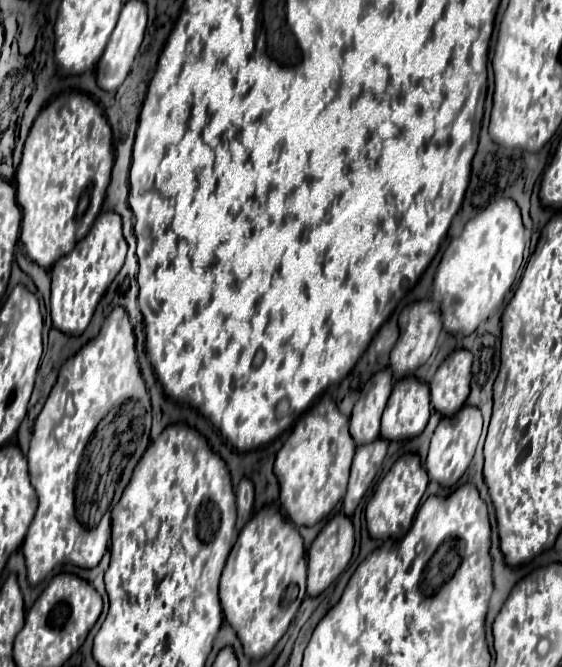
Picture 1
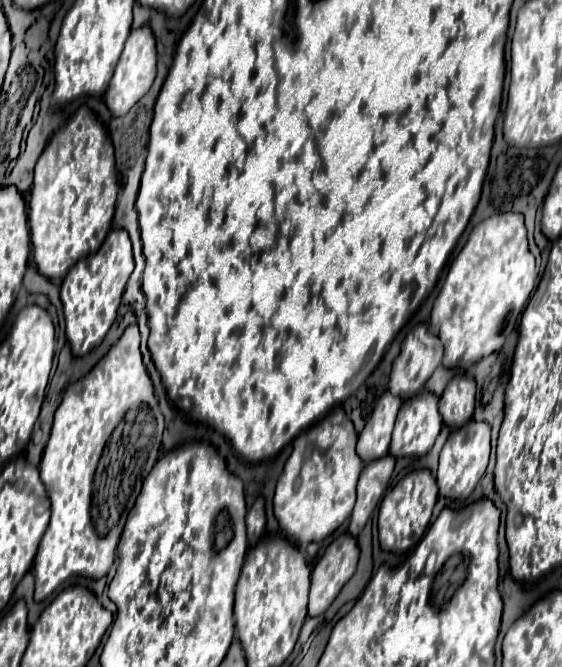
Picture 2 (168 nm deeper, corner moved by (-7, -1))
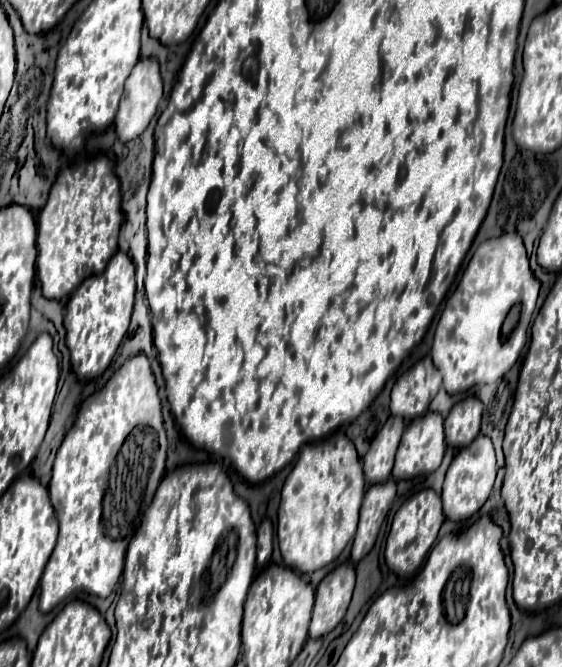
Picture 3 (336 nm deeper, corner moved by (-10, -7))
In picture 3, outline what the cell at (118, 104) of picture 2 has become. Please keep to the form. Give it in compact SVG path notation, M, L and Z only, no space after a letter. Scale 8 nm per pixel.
M155 57L139 59L137 65L133 67L131 75L125 81L125 91L119 101L119 111L115 117L117 137L121 141L131 141L131 139L139 137L145 131L145 127L149 125L151 117L155 115L161 97L163 97L163 83L161 83L161 75L159 75L159 61Z

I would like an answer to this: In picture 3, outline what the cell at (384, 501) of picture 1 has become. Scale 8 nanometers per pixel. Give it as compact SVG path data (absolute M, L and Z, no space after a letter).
M423 489L415 495L411 495L395 513L389 535L387 535L387 547L385 547L385 561L391 571L397 575L413 575L421 567L423 559L427 557L431 545L437 539L439 527L443 523L443 509L441 509L441 497L433 489Z

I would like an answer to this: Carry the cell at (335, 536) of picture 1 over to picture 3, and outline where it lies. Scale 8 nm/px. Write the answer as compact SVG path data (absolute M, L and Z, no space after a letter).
M351 561L341 563L323 577L315 591L315 609L309 627L309 637L317 639L345 617L355 587L355 565Z

